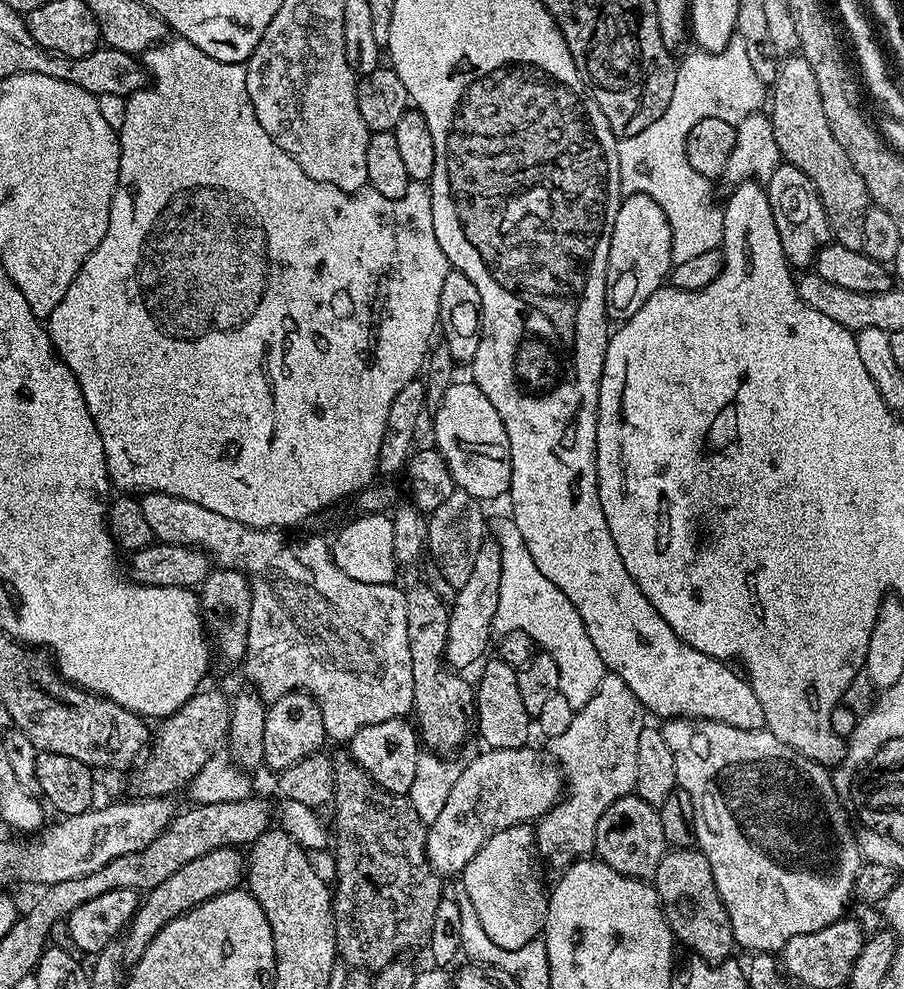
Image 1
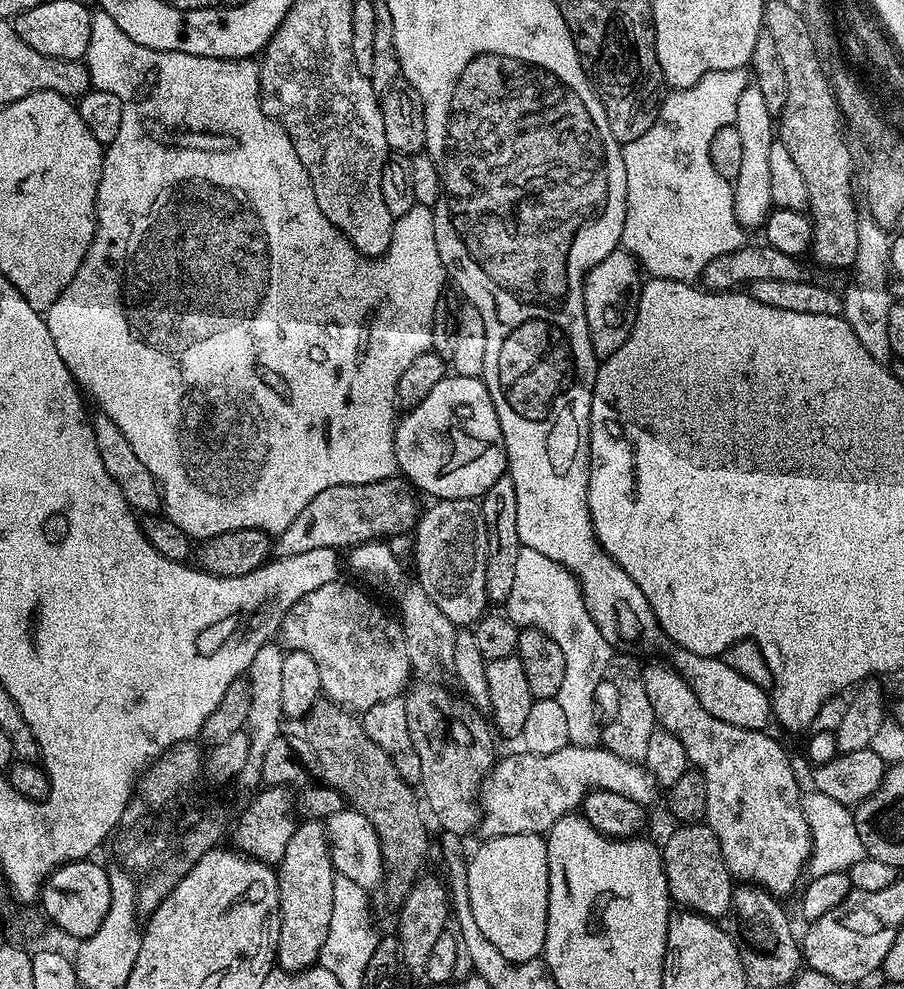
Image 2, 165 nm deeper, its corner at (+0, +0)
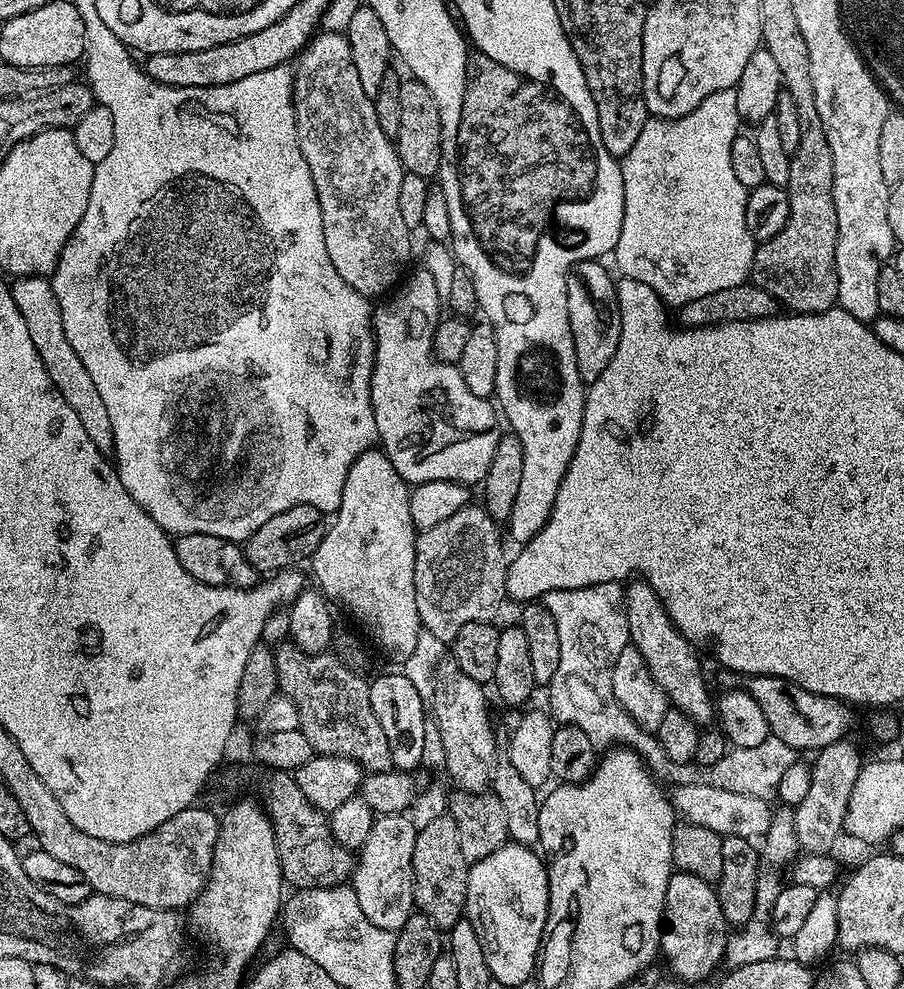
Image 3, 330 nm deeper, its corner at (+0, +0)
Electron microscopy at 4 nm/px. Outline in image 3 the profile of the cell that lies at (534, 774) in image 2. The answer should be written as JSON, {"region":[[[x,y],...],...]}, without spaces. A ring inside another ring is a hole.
{"region":[[[713,782],[699,784],[678,784],[671,789],[670,799],[677,817],[681,821],[698,826],[706,826],[719,836],[737,836],[750,840],[755,836],[765,836],[770,830],[773,809],[769,801],[751,797],[750,794],[734,793],[729,790],[718,790]]]}

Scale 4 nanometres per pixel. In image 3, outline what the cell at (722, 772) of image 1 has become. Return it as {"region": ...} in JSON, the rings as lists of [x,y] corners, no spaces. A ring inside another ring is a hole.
{"region":[[[633,579],[624,588],[624,609],[631,647],[642,654],[654,682],[658,682],[660,689],[668,695],[669,705],[686,714],[696,724],[711,725],[708,723],[714,720],[714,696],[708,693],[708,684],[704,681],[701,653],[676,629],[658,594],[654,594],[646,581]]]}

